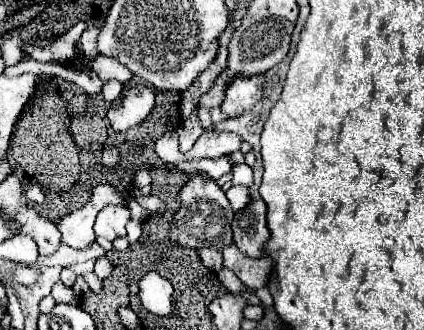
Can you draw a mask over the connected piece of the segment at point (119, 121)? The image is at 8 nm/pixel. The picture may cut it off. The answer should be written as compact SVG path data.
M135 85L123 93L123 97L111 105L107 119L115 131L125 131L139 125L153 109L155 95L145 85Z

